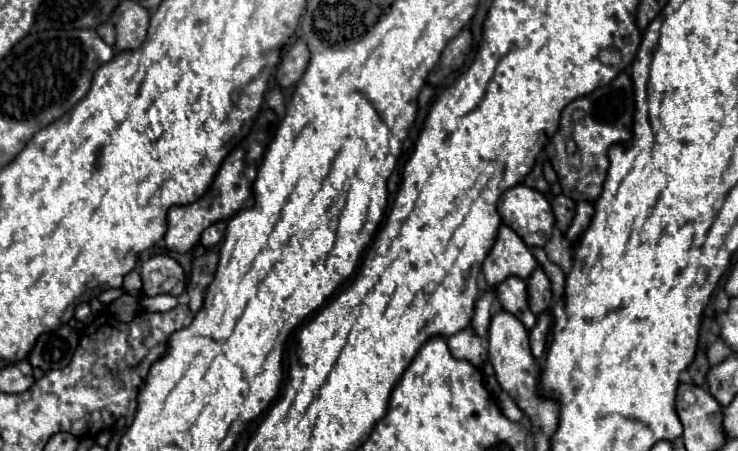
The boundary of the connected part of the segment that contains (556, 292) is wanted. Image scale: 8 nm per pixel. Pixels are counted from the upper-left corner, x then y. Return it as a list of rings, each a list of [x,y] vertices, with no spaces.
[[[533,249],[533,255],[535,255],[535,259],[539,261],[539,265],[545,269],[545,273],[549,275],[549,279],[551,279],[553,297],[559,299],[559,297],[563,295],[563,287],[565,287],[565,275],[563,275],[563,271],[561,271],[555,263],[551,263],[551,261],[547,259],[547,255],[545,255],[543,249]]]

